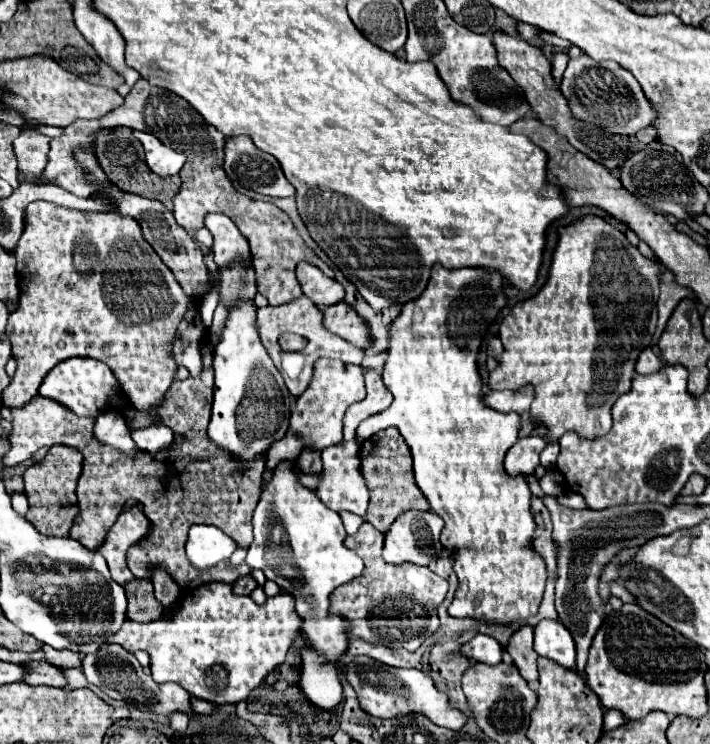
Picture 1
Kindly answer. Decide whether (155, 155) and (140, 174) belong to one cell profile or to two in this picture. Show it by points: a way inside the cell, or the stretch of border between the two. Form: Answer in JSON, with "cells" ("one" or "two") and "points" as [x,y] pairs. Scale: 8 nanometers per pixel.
{"cells":"two","points":[[133,130],[134,137],[143,145],[148,167],[158,177],[168,178],[179,174]]}

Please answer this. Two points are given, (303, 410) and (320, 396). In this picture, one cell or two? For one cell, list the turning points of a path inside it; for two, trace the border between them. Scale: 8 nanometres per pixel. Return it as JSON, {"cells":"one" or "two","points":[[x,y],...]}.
{"cells":"one","points":[[314,406]]}

